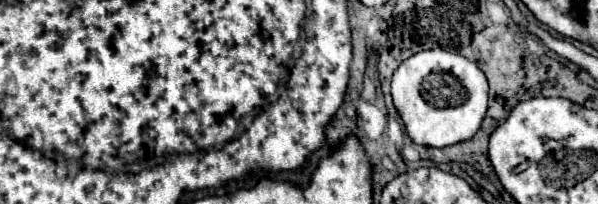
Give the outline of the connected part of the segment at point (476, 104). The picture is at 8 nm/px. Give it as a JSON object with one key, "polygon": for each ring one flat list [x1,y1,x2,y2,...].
{"polygon":[[442,49,420,51,406,59,392,77,392,97,398,109,398,115,404,121,408,137,424,147,448,147,460,141,468,141,476,135,486,115,488,105,488,83,484,73,478,69,476,63,464,59,462,55,454,55]]}

